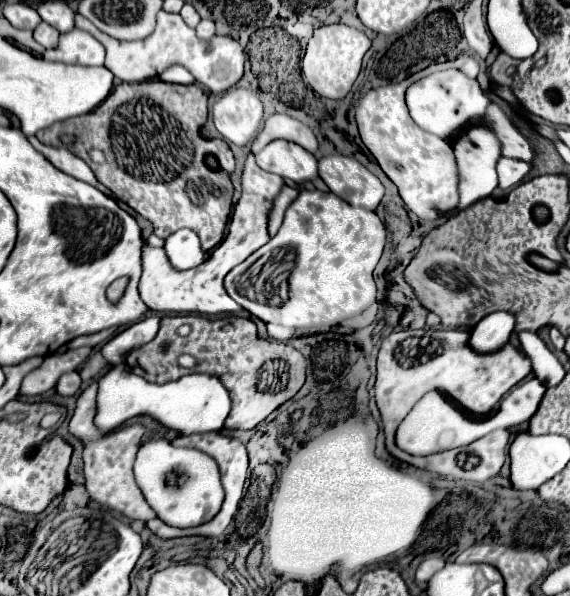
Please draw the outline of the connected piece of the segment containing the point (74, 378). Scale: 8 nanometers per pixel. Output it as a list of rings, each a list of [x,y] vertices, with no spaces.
[[[68,372],[58,380],[58,394],[62,396],[74,396],[80,390],[80,374]]]

